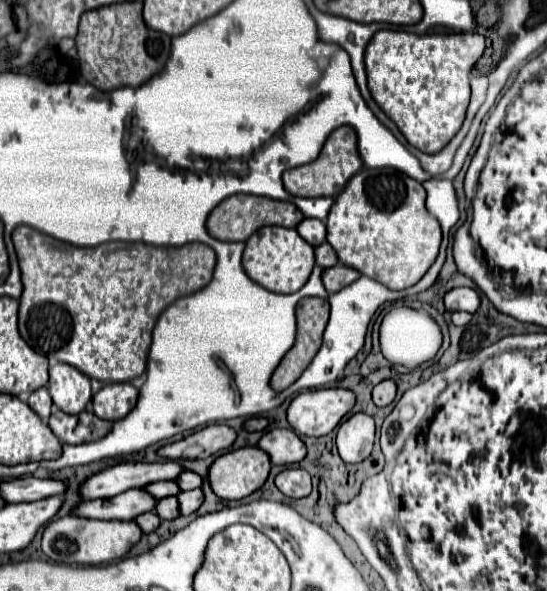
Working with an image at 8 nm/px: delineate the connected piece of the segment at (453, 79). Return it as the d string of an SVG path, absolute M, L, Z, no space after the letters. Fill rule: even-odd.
M383 29L365 49L369 91L413 147L423 153L437 153L463 125L471 97L469 73L483 51L485 37L479 33L415 35Z

